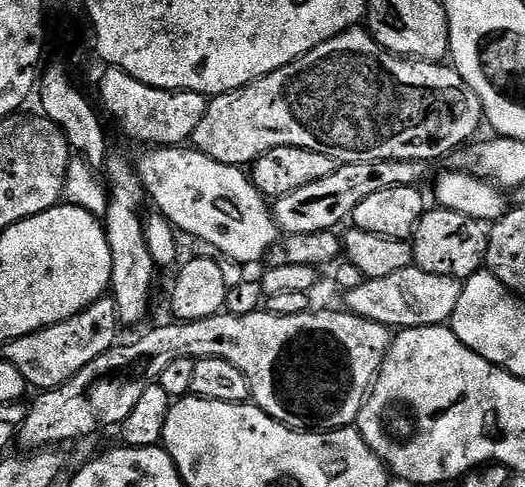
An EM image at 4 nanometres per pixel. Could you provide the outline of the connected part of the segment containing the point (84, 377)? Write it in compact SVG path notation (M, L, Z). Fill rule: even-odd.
M341 309L316 310L296 316L280 316L269 312L236 316L223 312L195 322L174 320L171 326L158 326L148 331L139 342L131 346L115 344L108 352L96 356L88 368L76 372L76 376L72 376L72 380L60 388L43 390L37 395L34 407L31 405L27 409L26 419L16 439L17 445L22 445L23 451L37 452L58 448L61 442L70 442L73 438L86 438L96 433L98 426L117 427L136 407L146 386L157 380L160 372L164 372L172 360L185 358L219 358L228 360L228 364L236 364L236 368L240 368L248 380L253 405L259 406L265 414L285 426L291 426L293 430L325 432L353 427L362 405L366 403L370 387L378 376L378 369L386 358L392 341L392 330L389 326L357 318L355 314Z

